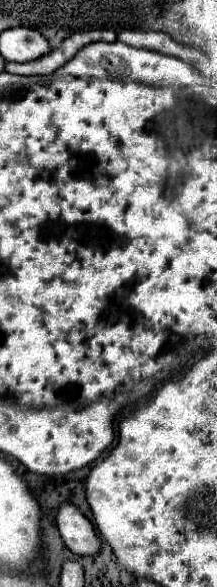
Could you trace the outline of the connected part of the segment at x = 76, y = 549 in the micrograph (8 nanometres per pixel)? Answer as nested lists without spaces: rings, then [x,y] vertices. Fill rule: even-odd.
[[[61,502],[57,512],[57,528],[65,546],[77,556],[93,556],[99,552],[101,540],[93,530],[93,524],[79,512],[77,506]]]

